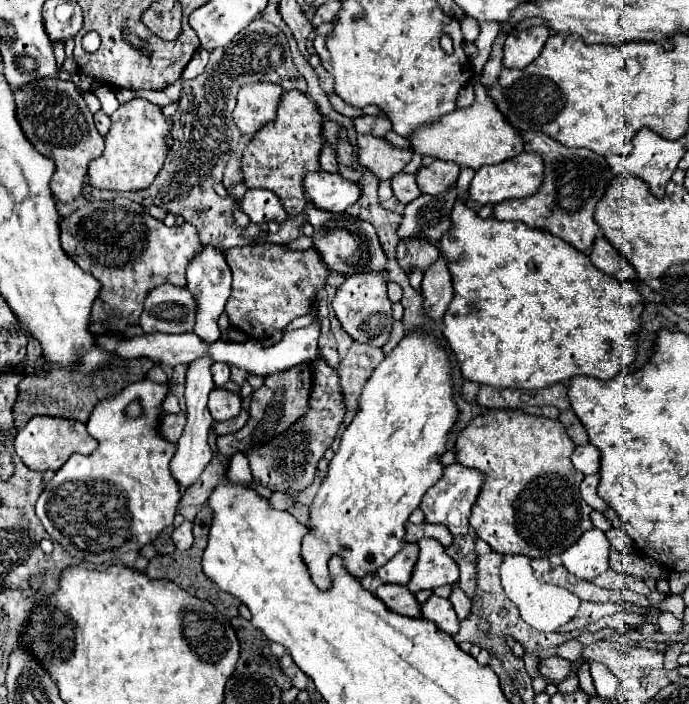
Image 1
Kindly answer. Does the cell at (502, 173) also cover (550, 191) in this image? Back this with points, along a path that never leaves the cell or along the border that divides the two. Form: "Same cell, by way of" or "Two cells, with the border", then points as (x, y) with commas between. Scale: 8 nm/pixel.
Two cells, with the border (494, 205), (507, 200), (528, 198), (535, 194), (542, 186), (544, 180), (543, 158), (539, 154), (524, 151)

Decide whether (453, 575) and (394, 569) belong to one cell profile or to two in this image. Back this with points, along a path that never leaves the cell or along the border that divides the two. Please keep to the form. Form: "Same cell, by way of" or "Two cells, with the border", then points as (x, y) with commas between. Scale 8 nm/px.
Two cells, with the border (406, 585), (407, 582), (411, 579), (413, 568), (417, 563), (417, 558), (419, 555), (419, 545), (417, 543)

